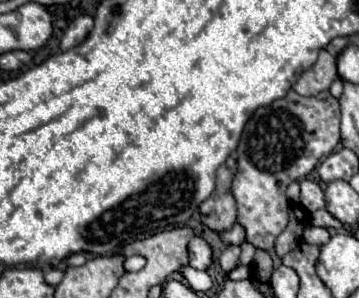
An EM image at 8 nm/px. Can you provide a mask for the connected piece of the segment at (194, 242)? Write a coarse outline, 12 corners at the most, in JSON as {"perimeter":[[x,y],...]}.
{"perimeter":[[203,237],[189,243],[191,267],[205,271],[213,263],[213,249]]}

